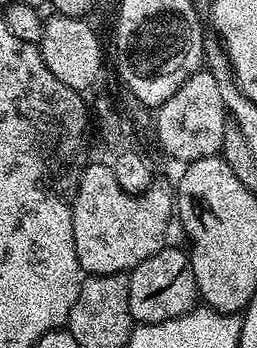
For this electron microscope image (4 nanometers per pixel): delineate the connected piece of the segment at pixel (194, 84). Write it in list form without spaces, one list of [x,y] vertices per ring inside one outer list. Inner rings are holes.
[[[201,68],[189,76],[186,84],[154,110],[154,131],[160,146],[179,164],[187,164],[203,158],[215,158],[222,148],[222,136],[230,121],[225,110],[218,81],[214,80],[207,68]]]

